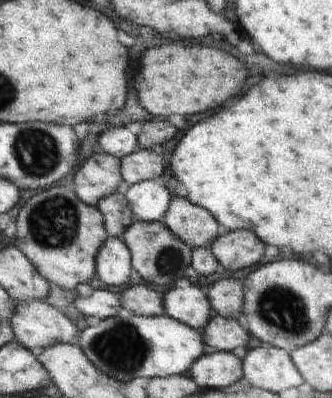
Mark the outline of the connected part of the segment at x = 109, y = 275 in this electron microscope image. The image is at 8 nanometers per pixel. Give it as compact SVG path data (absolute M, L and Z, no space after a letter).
M109 236L97 253L97 272L106 286L120 288L128 284L132 276L131 254L121 236Z

